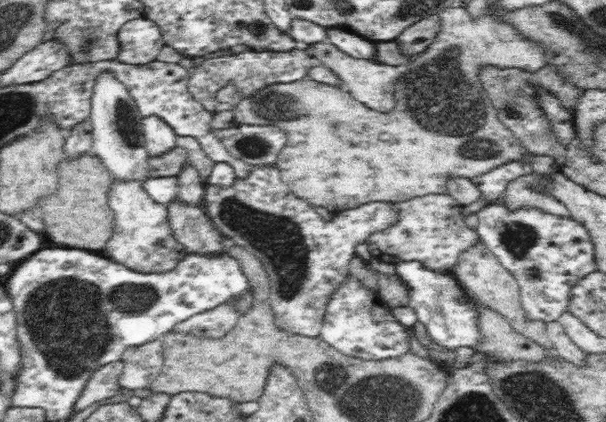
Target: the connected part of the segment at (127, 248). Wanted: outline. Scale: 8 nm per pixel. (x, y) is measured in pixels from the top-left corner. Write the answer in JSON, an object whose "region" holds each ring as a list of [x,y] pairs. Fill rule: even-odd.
{"region":[[[112,180],[108,192],[108,206],[114,210],[112,238],[104,246],[106,258],[136,270],[140,274],[168,274],[186,254],[186,248],[176,240],[168,222],[168,206],[150,198],[138,180]]]}

